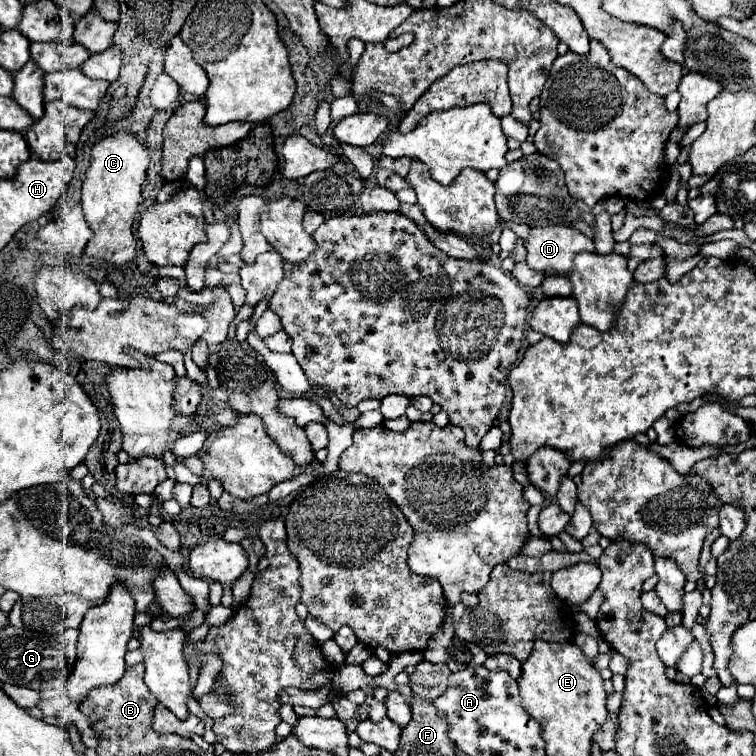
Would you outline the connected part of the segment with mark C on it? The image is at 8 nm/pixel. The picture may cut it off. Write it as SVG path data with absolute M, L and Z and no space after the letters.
M118 132L102 138L92 148L92 164L86 172L82 184L82 210L84 218L94 232L86 244L86 256L102 262L110 262L114 268L126 266L136 256L136 238L132 234L134 220L138 216L138 206L142 204L142 182L148 168L148 152L144 144L136 140L134 134Z

